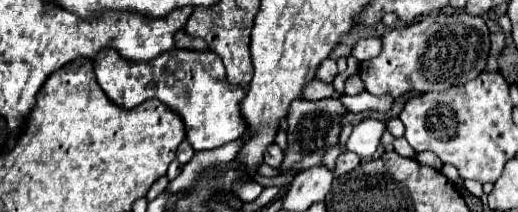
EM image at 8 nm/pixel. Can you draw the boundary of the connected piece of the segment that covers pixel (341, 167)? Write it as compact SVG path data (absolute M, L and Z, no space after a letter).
M343 152L343 154L337 158L337 162L335 162L333 174L335 174L335 176L347 174L347 172L351 172L359 162L361 162L361 158L359 158L357 154L353 154L353 152Z

